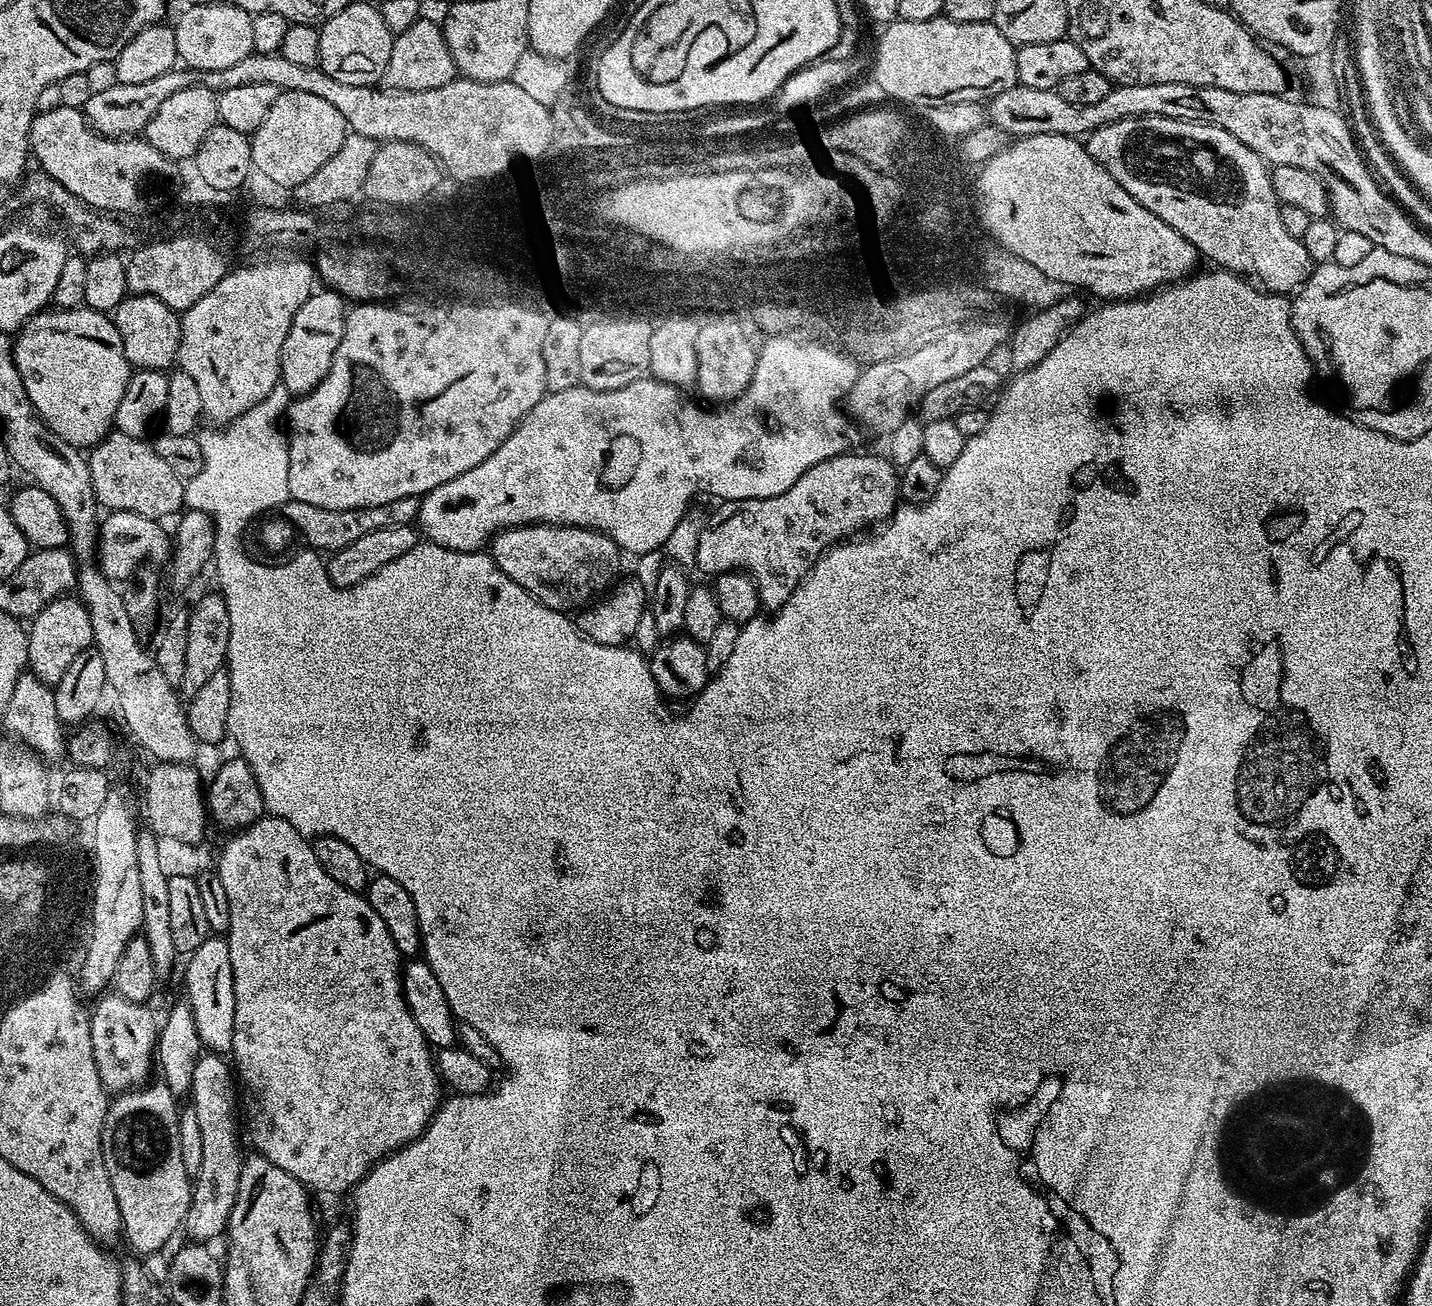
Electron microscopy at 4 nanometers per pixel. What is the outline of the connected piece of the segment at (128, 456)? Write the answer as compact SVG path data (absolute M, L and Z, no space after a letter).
M113 430L87 453L86 459L96 502L101 509L133 511L159 521L162 516L175 517L185 507L185 481L158 456L147 439L130 438L130 434Z

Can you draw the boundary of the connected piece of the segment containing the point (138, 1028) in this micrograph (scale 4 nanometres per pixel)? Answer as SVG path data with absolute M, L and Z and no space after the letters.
M119 994L108 995L101 995L95 1001L96 1009L93 1007L90 1012L90 1042L94 1046L94 1062L98 1066L98 1076L102 1078L105 1092L109 1094L131 1092L132 1089L139 1089L149 1079L147 1076L152 1070L154 1072L158 1020L152 1017L148 1006L135 1004L133 1000L128 1000Z

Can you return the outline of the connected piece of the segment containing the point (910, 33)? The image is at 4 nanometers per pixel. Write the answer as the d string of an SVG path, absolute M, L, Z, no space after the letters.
M945 16L930 18L930 22L906 22L895 19L883 29L880 45L876 48L875 82L886 90L893 101L917 104L921 110L954 102L987 102L992 97L1010 90L1017 84L1016 48L1009 40L1002 38L995 24L978 22L954 22Z

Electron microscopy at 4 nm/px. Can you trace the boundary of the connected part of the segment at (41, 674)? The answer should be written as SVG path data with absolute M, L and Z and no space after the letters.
M72 594L51 600L27 625L29 656L27 667L42 682L55 685L66 674L70 662L82 654L82 650L93 647L90 614L83 600Z

